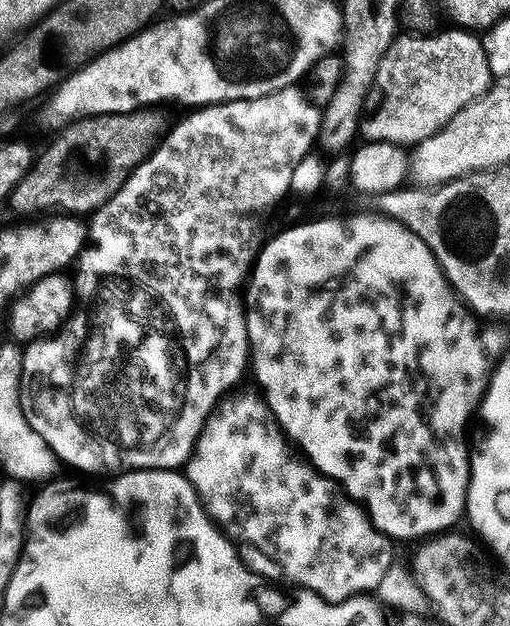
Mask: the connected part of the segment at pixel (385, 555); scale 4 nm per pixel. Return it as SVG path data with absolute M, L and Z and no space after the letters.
M242 391L239 395L232 394L234 393L227 394L206 416L202 430L199 432L198 439L195 440L193 450L190 452L190 457L184 464L186 480L193 485L199 501L202 502L202 508L206 510L206 514L218 524L219 528L231 540L237 541L239 544L251 543L256 550L263 551L266 555L274 554L274 559L278 562L279 569L290 578L289 582L291 584L307 587L310 591L315 591L320 598L326 599L330 603L339 603L345 599L353 599L354 596L361 593L373 592L380 585L380 581L384 581L384 573L388 573L388 569L395 566L396 563L396 559L394 559L395 544L390 536L385 535L384 532L376 527L373 521L370 520L369 515L366 514L366 508L362 504L351 499L333 479L328 478L326 475L321 475L310 463L309 459L303 457L295 450L290 440L286 438L285 431L279 427L274 419L274 415L270 412L270 406L266 404L266 400L262 398L261 394L254 392L253 395L250 391Z

